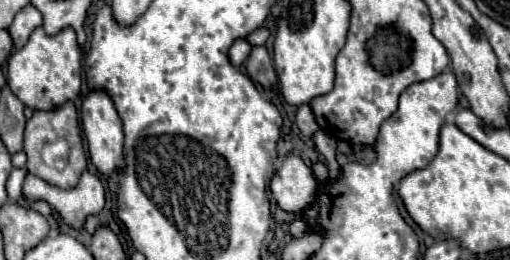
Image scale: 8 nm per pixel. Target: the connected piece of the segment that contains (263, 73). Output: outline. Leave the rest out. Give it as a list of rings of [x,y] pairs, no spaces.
[[[252,46],[252,52],[246,60],[246,70],[248,70],[248,76],[254,82],[262,84],[264,88],[270,88],[276,84],[276,72],[272,66],[272,58],[264,46]]]

